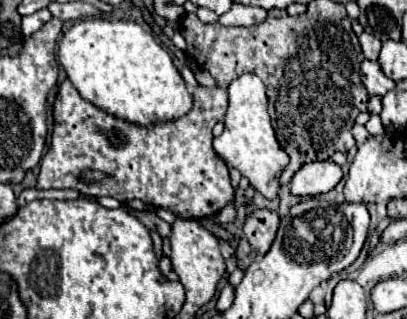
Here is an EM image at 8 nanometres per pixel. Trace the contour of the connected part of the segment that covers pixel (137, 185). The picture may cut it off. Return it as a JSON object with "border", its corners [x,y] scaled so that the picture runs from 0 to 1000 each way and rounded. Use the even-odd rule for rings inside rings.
{"border":[[[170,251],[150,257],[145,288],[135,301],[135,326],[130,326],[130,370],[135,370],[130,439],[125,439],[125,464],[120,464],[115,489],[106,489],[106,502],[96,514],[101,533],[96,533],[96,558],[91,558],[91,589],[179,589],[204,608],[278,614],[287,627],[332,621],[332,627],[346,627],[381,652],[410,652],[435,683],[489,690],[489,683],[528,677],[577,614],[577,596],[563,564],[563,533],[558,533],[553,508],[543,508],[533,495],[523,451],[518,451],[523,445],[518,408],[538,376],[548,376],[548,364],[558,351],[558,282],[484,270],[469,295],[474,295],[479,332],[459,364],[450,364],[430,382],[391,389],[376,408],[356,408],[356,401],[342,401],[342,395],[327,395],[327,389],[312,389],[312,382],[263,364],[258,351],[248,351],[243,339],[233,339],[229,326],[204,313]],[[214,533],[248,539],[253,558],[233,577],[209,577],[199,545]]]}

